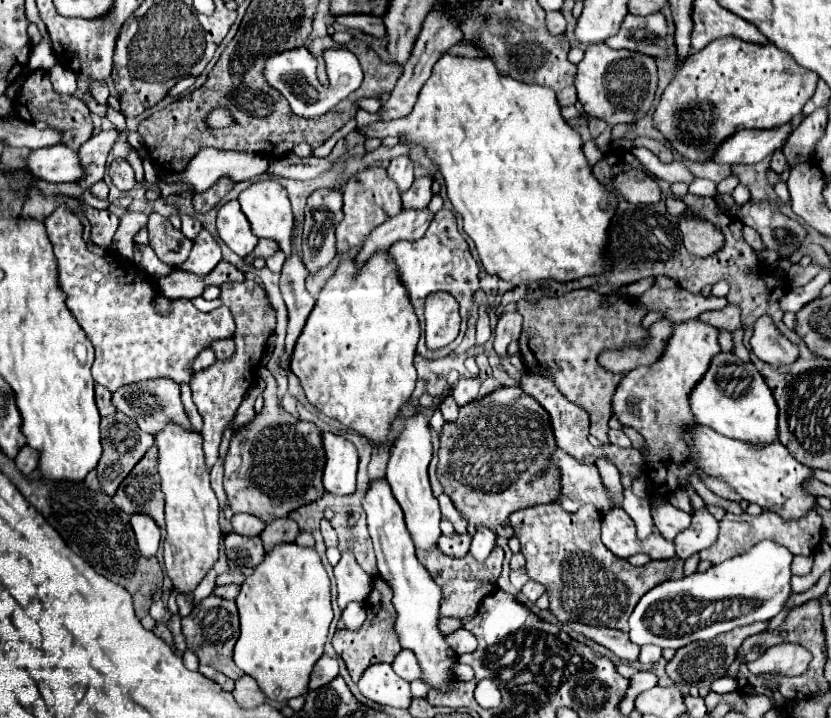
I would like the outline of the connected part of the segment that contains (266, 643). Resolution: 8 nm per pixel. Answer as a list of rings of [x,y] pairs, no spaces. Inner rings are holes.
[[[296,542],[276,544],[244,580],[236,606],[240,614],[240,636],[234,646],[234,662],[260,684],[270,700],[286,702],[294,696],[306,694],[308,676],[324,652],[328,628],[334,618],[330,604],[330,578],[316,548],[298,546]]]

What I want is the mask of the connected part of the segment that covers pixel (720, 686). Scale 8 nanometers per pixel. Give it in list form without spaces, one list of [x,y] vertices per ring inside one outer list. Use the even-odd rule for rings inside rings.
[[[724,676],[724,678],[720,678],[720,680],[716,680],[716,682],[712,684],[712,690],[718,692],[718,694],[734,692],[734,690],[736,690],[736,680],[730,678],[730,676]]]

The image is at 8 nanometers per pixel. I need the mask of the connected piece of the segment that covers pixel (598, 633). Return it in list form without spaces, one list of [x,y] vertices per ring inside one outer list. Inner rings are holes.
[[[570,622],[568,626],[576,632],[580,632],[582,636],[586,636],[588,640],[594,640],[596,644],[606,646],[608,650],[612,650],[624,662],[634,662],[640,656],[640,648],[634,642],[630,642],[628,634],[622,632],[622,630],[584,626],[584,624],[576,624],[576,622]]]

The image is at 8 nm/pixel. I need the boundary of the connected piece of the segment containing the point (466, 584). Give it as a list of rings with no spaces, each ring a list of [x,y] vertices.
[[[496,546],[492,556],[488,556],[488,560],[484,564],[476,564],[476,560],[472,560],[470,554],[466,554],[464,558],[446,556],[440,548],[436,548],[432,552],[420,552],[418,550],[418,560],[422,560],[426,570],[430,574],[434,574],[434,582],[442,588],[440,616],[460,618],[462,620],[462,618],[472,616],[478,610],[480,602],[496,590],[496,580],[498,580],[500,572],[502,572],[504,550],[500,546]]]

